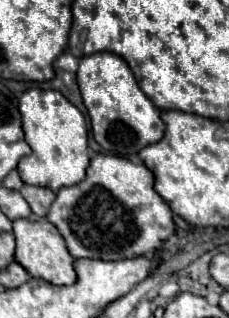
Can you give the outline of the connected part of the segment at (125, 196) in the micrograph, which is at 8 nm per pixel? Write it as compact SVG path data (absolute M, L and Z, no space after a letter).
M96 154L90 160L86 178L82 182L60 188L56 192L56 200L52 202L46 218L58 228L68 252L74 258L98 258L98 244L102 246L102 260L124 260L144 256L148 252L158 250L162 242L176 232L176 226L172 222L172 210L154 192L154 174L144 164L132 164L130 160L114 154Z

